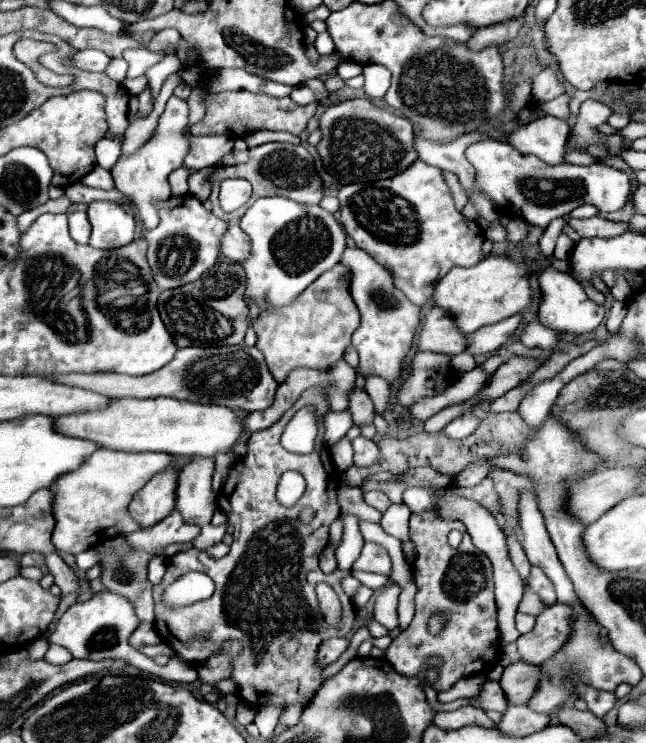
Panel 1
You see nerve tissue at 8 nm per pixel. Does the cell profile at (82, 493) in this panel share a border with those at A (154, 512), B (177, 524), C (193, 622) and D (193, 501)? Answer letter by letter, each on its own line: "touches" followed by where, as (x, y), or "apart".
A: touches (142, 488)
B: touches (133, 531)
C: apart
D: touches (186, 465)

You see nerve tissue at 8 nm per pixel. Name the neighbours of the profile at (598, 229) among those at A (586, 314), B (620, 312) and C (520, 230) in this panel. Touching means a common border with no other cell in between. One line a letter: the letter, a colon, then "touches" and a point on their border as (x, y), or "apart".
A: apart
B: apart
C: apart

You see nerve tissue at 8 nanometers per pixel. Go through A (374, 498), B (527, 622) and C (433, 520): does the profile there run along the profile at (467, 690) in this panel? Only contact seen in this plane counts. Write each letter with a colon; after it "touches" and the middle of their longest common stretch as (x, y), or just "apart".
A: apart
B: apart
C: touches (462, 678)

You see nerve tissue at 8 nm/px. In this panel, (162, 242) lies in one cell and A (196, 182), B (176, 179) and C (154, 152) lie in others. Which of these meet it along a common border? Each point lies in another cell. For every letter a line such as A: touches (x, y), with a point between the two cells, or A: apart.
A: touches (196, 198)
B: touches (180, 194)
C: touches (156, 208)

